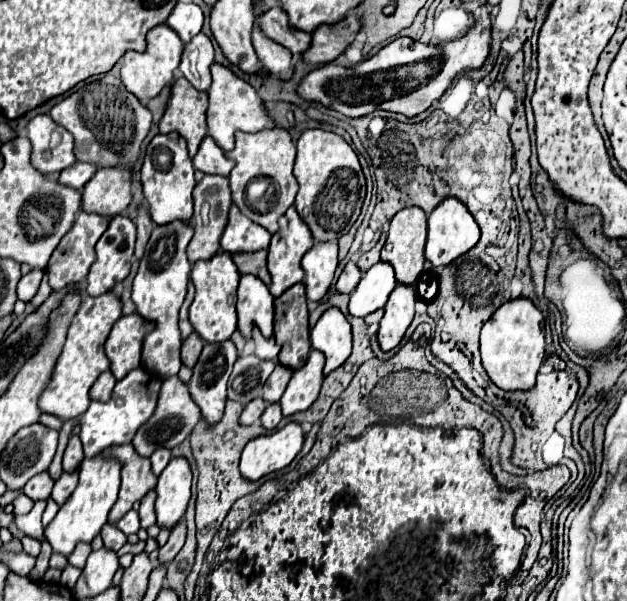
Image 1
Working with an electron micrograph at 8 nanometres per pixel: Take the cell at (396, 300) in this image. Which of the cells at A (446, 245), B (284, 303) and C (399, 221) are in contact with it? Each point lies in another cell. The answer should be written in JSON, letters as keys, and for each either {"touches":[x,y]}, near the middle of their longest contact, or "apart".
{"A":"apart","B":"apart","C":{"touches":[406,283]}}

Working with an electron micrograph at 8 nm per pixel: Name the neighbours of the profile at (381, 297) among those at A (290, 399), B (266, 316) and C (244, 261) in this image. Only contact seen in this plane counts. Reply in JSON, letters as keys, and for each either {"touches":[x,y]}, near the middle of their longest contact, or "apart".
{"A":"apart","B":"apart","C":"apart"}

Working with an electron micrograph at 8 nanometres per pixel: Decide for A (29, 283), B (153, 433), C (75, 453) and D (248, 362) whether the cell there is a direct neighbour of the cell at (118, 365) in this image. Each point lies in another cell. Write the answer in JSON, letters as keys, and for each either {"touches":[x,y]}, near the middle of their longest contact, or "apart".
{"A":"apart","B":"apart","C":"apart","D":"apart"}

